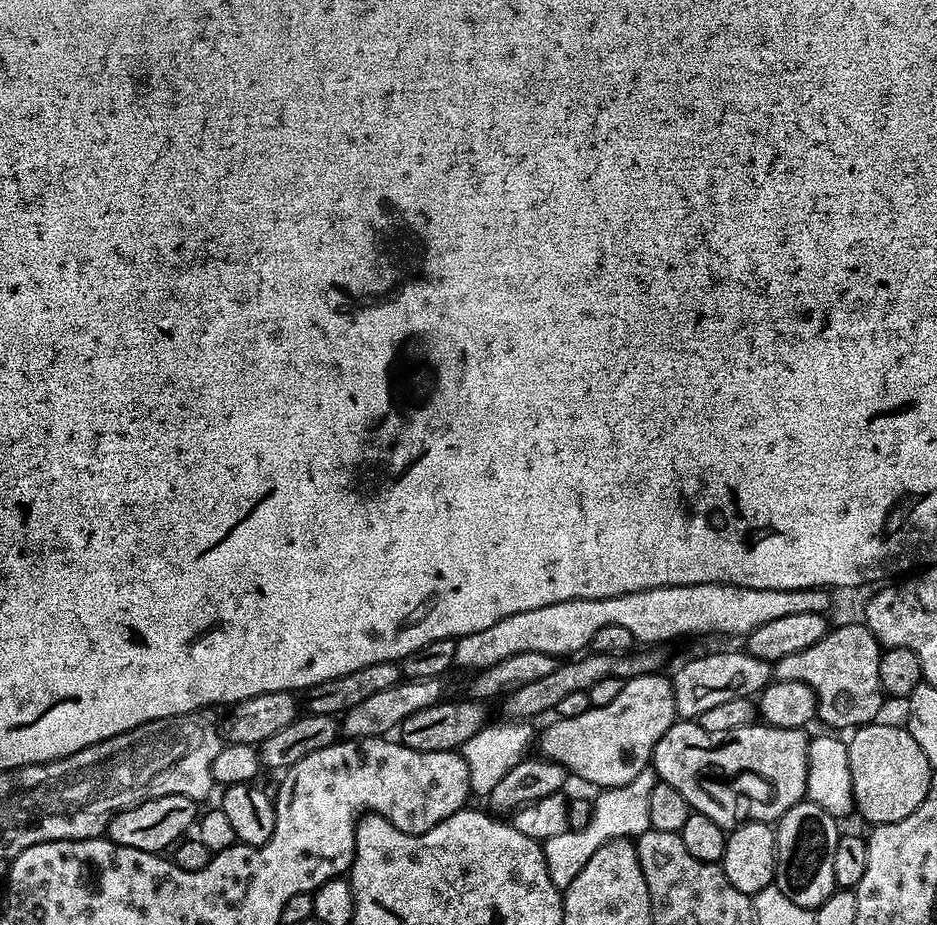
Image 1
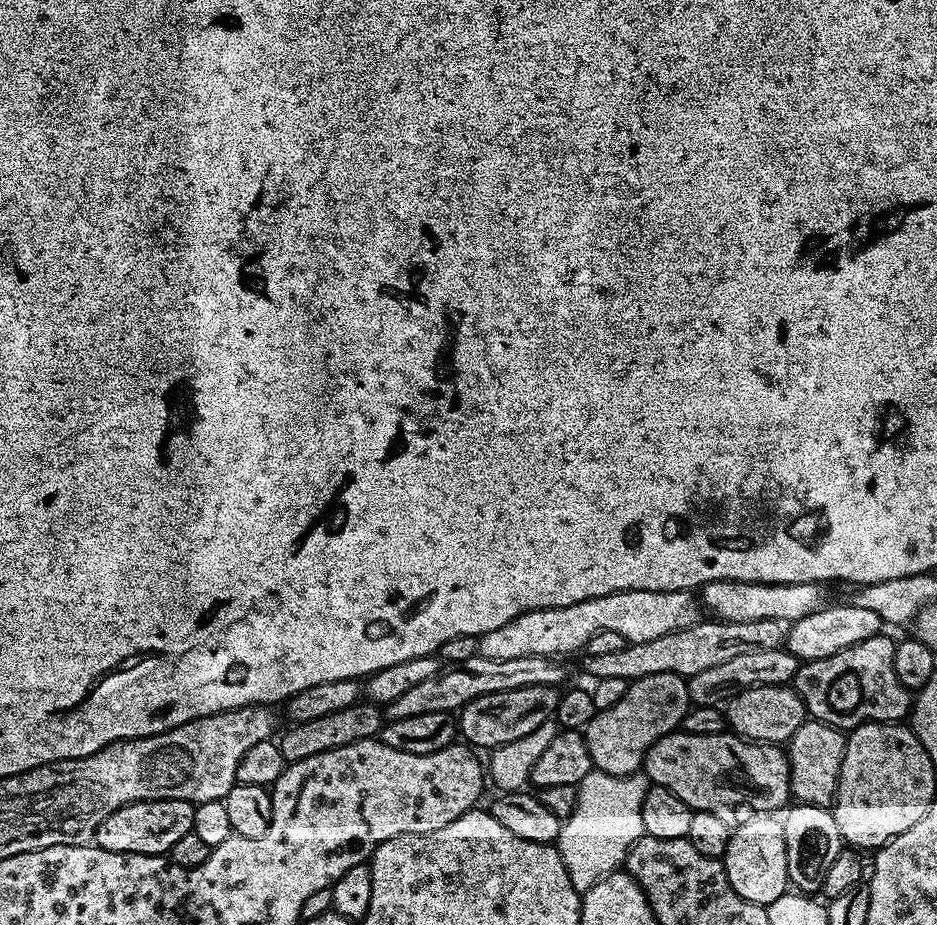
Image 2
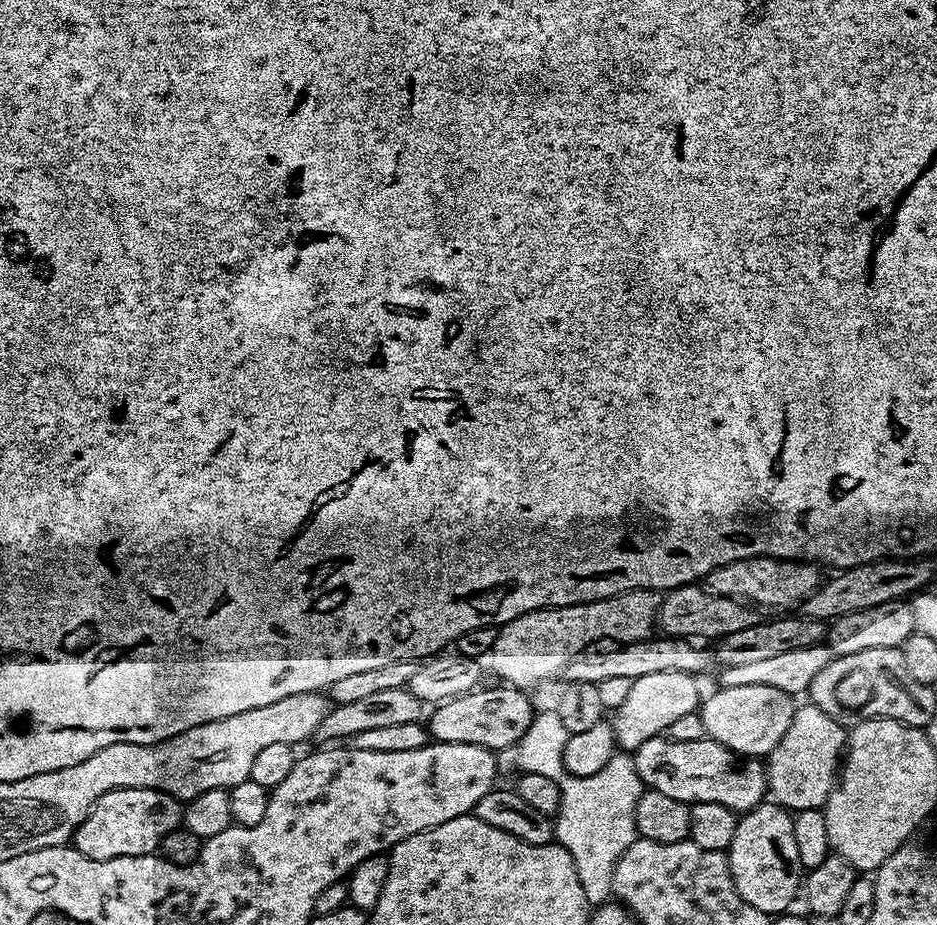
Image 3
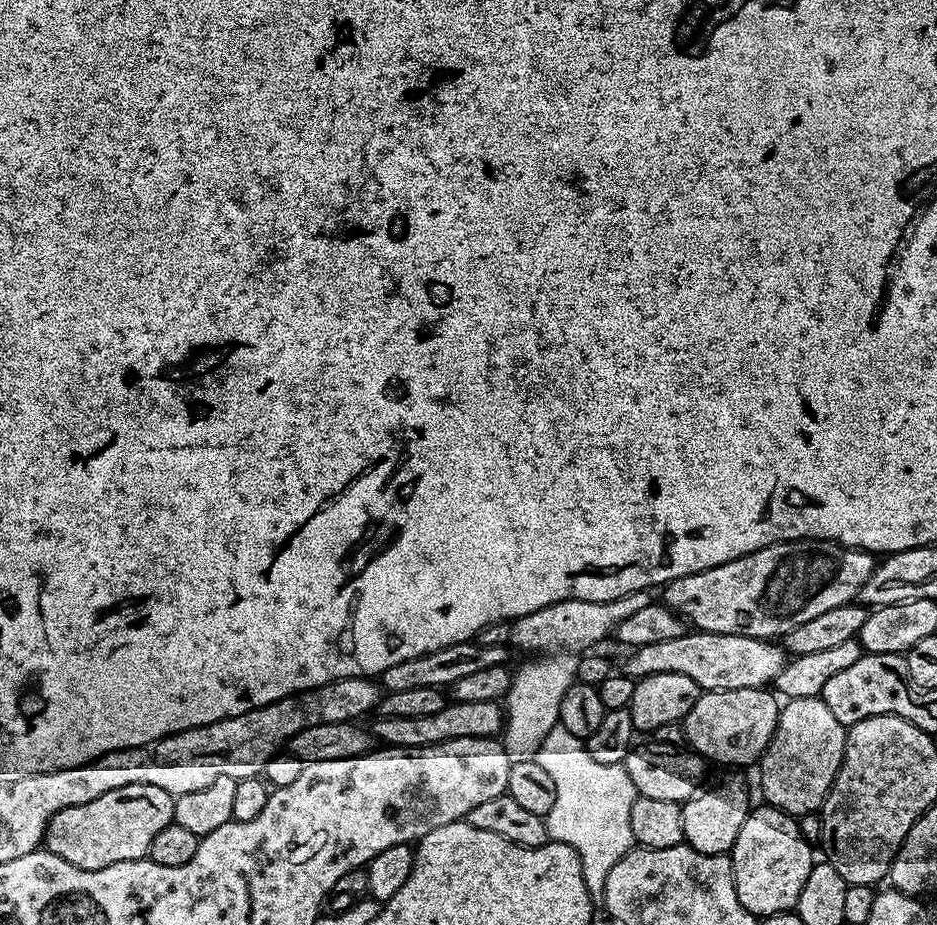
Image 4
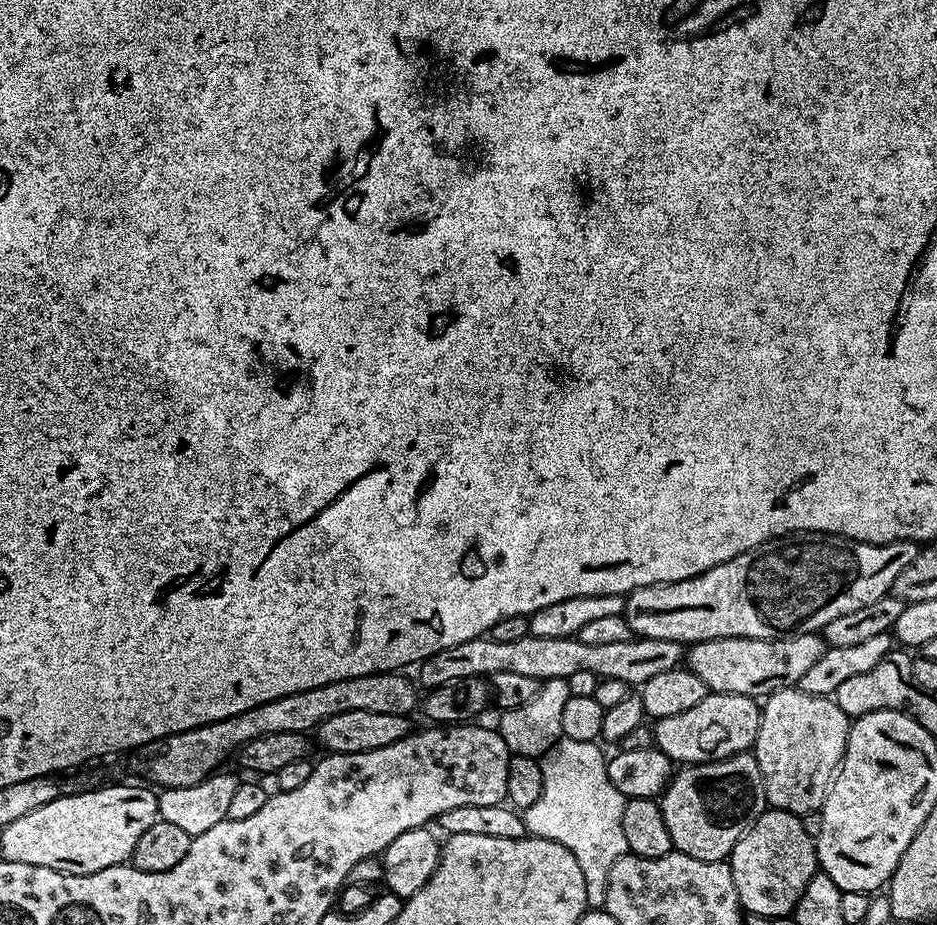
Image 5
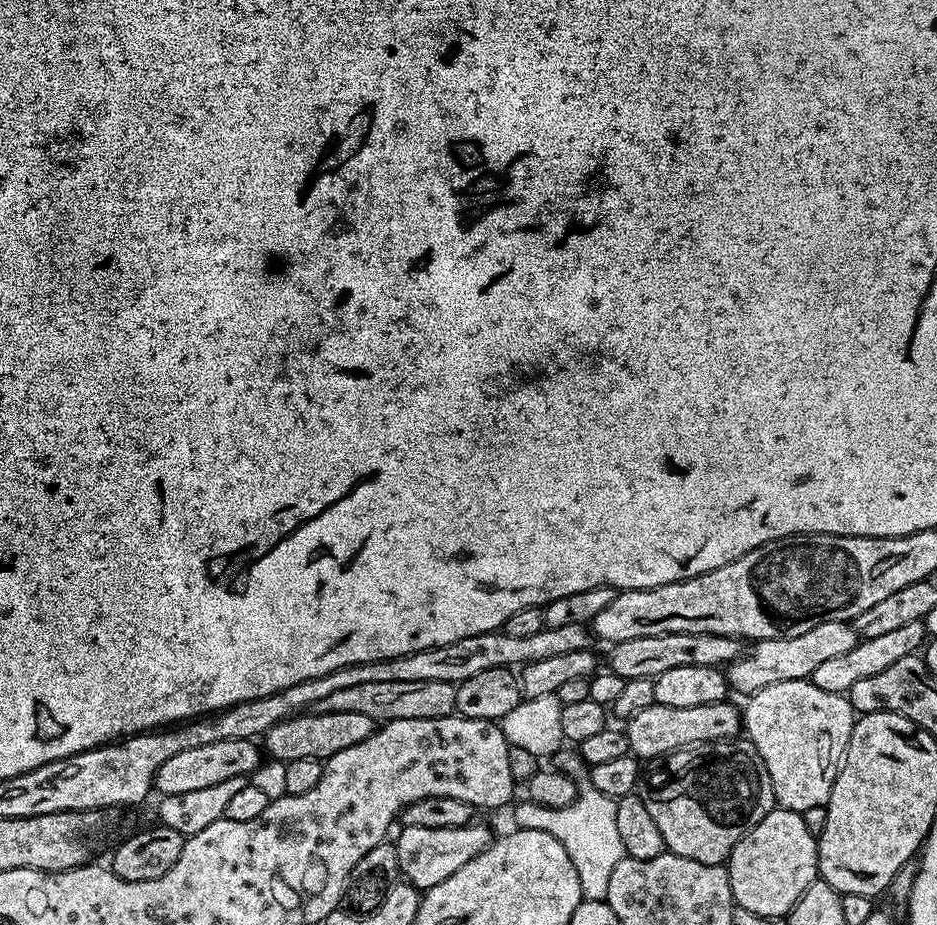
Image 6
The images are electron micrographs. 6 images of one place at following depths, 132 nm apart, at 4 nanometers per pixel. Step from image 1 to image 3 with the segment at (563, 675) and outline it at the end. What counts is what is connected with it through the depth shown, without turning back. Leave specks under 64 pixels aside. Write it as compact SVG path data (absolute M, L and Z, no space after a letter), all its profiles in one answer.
M481 686L465 696L435 705L426 720L429 737L442 744L465 744L493 750L515 748L532 725L534 707L528 697L531 695L523 688L499 687Z

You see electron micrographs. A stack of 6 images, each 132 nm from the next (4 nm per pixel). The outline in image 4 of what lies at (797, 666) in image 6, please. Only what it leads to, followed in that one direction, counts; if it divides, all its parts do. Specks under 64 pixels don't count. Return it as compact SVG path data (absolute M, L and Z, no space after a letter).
M699 630L685 631L684 636L655 642L649 645L633 647L624 660L623 675L643 678L654 674L686 674L705 692L721 692L722 690L746 690L747 688L768 688L782 674L782 666L786 662L786 652L779 643L772 640L759 640L753 636L742 634L718 634Z

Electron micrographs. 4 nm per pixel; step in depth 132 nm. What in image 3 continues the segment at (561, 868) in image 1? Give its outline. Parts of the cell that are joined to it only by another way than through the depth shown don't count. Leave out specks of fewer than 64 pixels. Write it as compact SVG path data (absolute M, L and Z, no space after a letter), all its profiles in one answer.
M617 754L598 774L565 775L559 785L561 804L554 820L555 839L574 858L574 870L578 870L578 882L582 882L582 890L586 890L589 905L607 904L612 896L614 866L638 839L634 810L642 783L633 757Z

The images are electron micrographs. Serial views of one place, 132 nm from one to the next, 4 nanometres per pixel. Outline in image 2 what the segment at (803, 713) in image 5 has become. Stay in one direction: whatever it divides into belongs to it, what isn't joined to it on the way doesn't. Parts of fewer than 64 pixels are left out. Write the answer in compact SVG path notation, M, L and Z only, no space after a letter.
M808 718L802 726L798 726L792 739L787 741L786 753L790 766L791 795L799 803L828 806L835 801L845 743L846 736L841 729L823 724L821 720Z

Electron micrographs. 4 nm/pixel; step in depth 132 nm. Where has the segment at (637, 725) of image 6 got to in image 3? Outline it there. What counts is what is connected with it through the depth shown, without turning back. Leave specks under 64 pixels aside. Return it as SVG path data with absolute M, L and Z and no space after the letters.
M730 686L729 688L717 687L713 696L705 695L698 709L702 718L705 737L729 748L739 757L764 758L768 753L782 742L782 734L786 734L790 722L794 722L798 704L786 690L777 690L775 686Z

